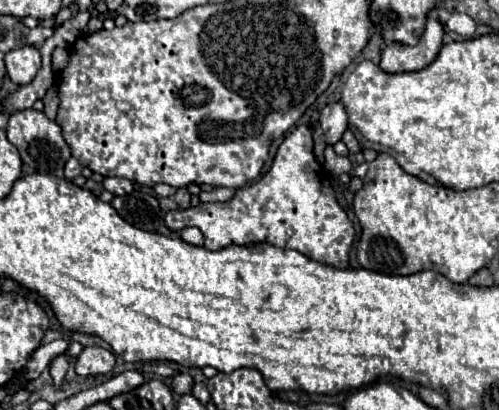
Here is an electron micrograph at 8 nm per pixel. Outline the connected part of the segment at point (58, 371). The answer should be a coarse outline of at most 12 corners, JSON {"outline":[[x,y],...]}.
{"outline":[[58,354],[48,364],[54,388],[60,390],[70,356]]}

